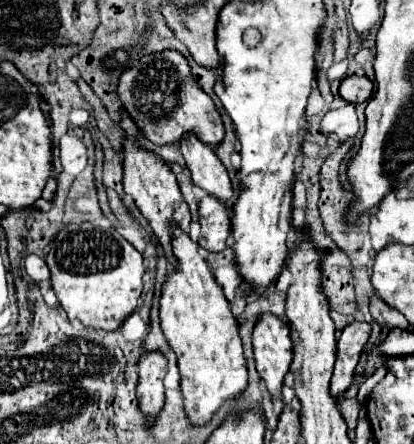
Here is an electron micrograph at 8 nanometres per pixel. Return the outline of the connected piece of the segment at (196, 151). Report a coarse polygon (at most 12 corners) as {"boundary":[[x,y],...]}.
{"boundary":[[193,132],[181,152],[193,182],[227,202],[227,168]]}

